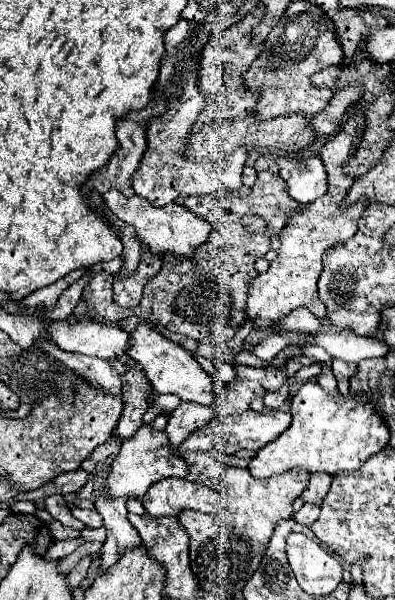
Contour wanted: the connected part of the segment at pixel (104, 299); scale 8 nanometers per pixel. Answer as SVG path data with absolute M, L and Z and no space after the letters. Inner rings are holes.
M258 173L250 195L240 197L236 193L212 191L206 195L192 195L184 201L190 211L212 223L208 241L194 251L192 257L184 255L162 255L162 269L146 283L144 295L138 307L122 309L112 299L112 275L108 271L96 273L84 287L84 299L88 303L88 317L100 317L108 323L116 323L124 317L138 315L152 323L164 325L172 333L182 333L198 343L226 343L230 341L240 325L246 323L246 299L248 287L258 275L254 269L256 259L264 257L270 249L270 237L278 235L294 213L304 211L306 203L290 199L288 187L278 173ZM242 215L260 215L268 223L264 235L248 235L240 225Z

